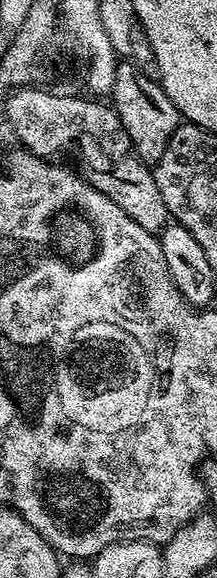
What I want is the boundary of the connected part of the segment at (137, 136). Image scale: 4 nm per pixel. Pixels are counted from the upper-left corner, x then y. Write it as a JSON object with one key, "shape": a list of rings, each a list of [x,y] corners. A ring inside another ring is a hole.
{"shape":[[[124,62],[118,63],[115,70],[111,107],[121,119],[123,130],[127,130],[135,154],[144,164],[150,166],[156,164],[159,158],[163,158],[163,150],[167,150],[169,136],[183,120],[171,98],[167,98],[167,94],[154,77],[143,74],[134,64]]]}

